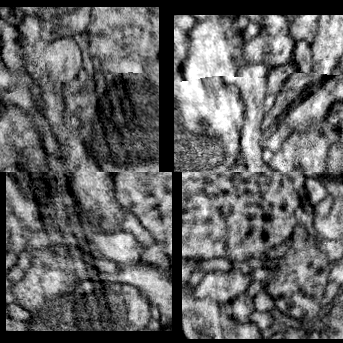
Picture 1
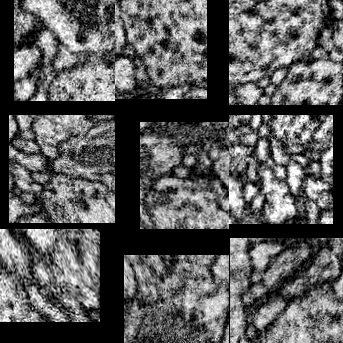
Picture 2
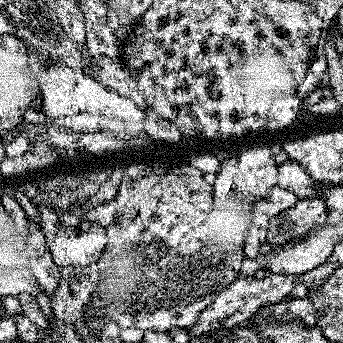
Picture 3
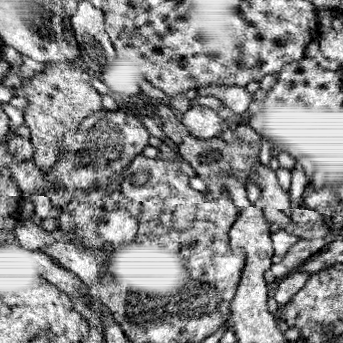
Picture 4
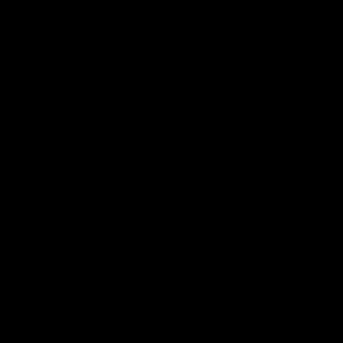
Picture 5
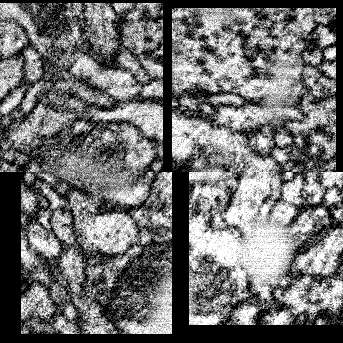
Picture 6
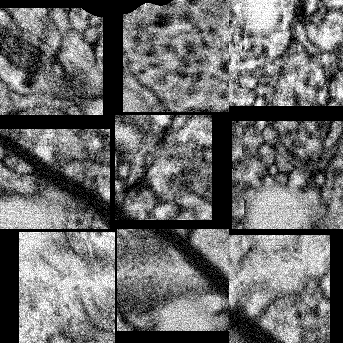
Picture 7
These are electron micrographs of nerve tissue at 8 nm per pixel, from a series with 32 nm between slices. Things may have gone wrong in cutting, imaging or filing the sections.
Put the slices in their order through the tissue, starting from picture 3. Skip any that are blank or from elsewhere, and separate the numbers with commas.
3, 6, 1, 7, 2, 4

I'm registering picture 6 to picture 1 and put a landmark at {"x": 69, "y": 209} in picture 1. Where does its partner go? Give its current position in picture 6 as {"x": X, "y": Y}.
{"x": 79, "y": 46}

